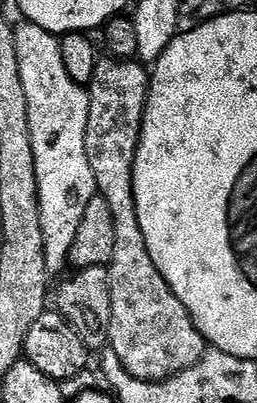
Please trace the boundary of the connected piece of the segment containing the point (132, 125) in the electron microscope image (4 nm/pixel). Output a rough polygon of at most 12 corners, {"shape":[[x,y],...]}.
{"shape":[[97,60],[86,155],[114,221],[106,341],[134,379],[198,364],[204,336],[138,227],[150,73]]}

